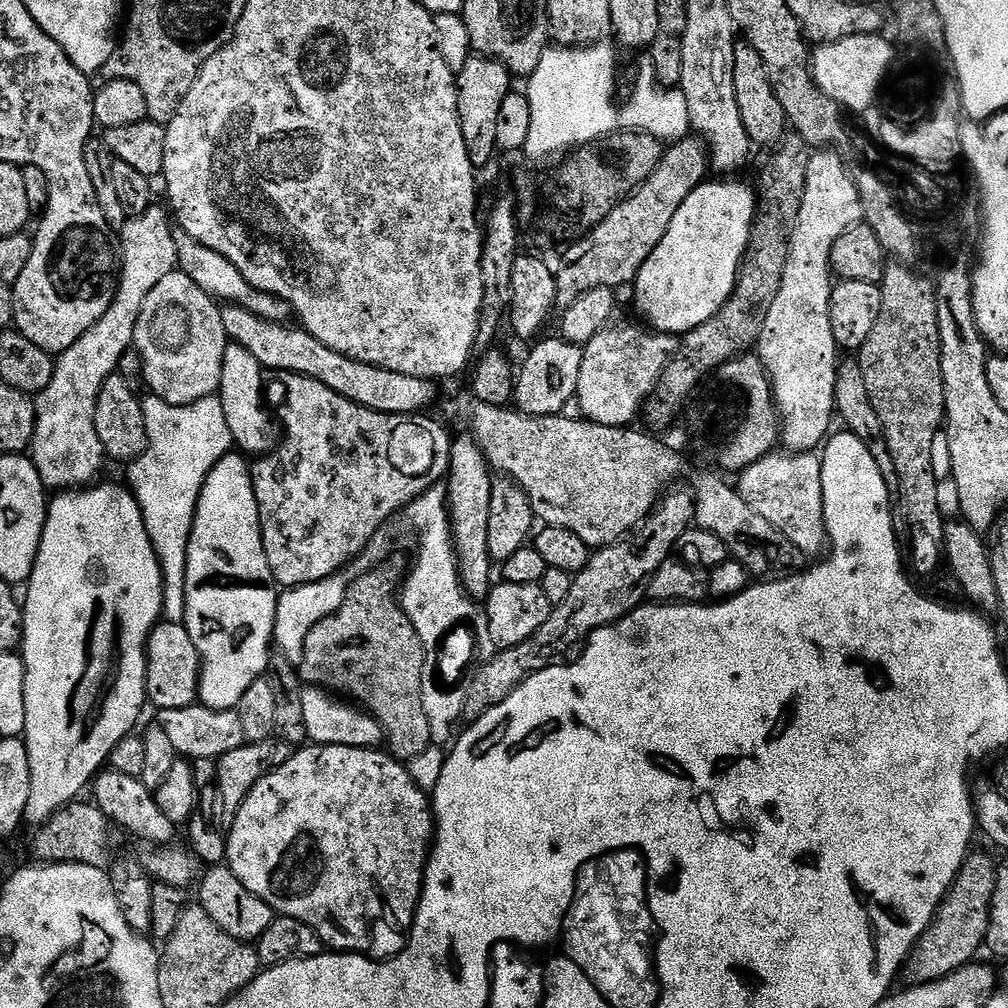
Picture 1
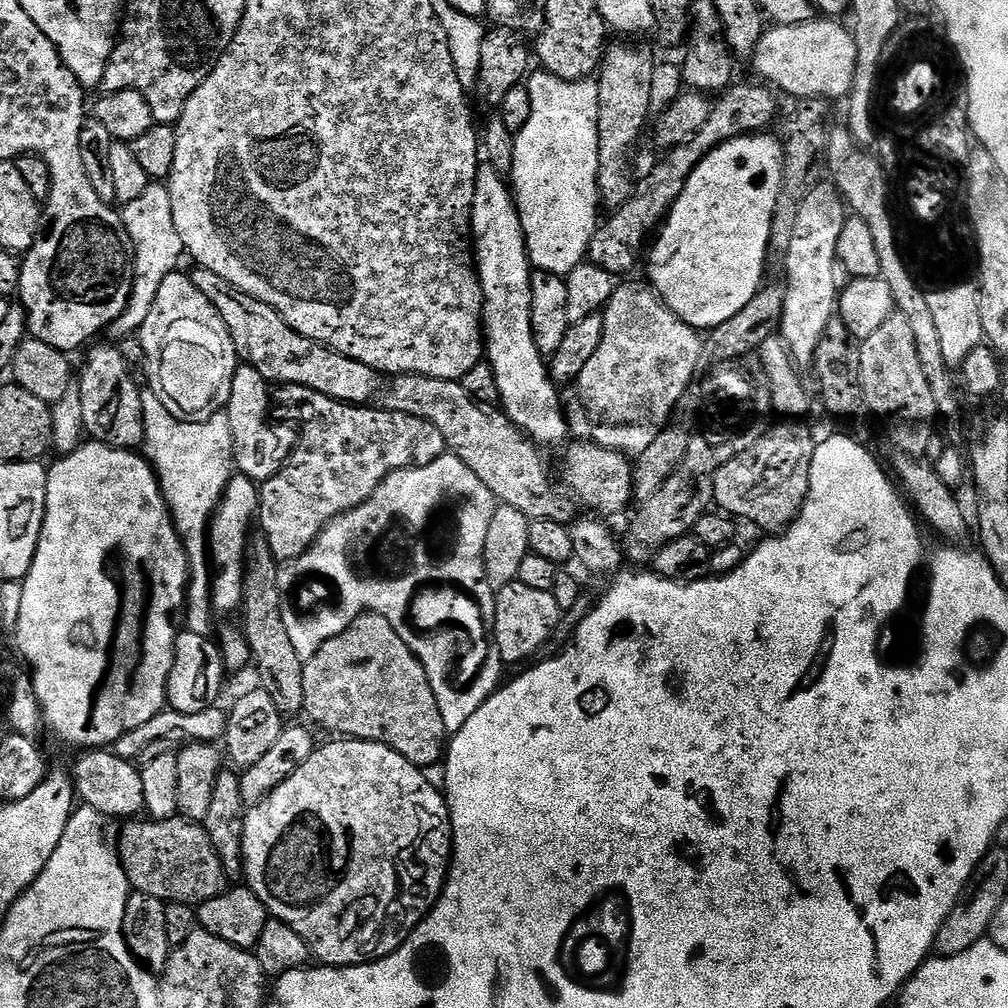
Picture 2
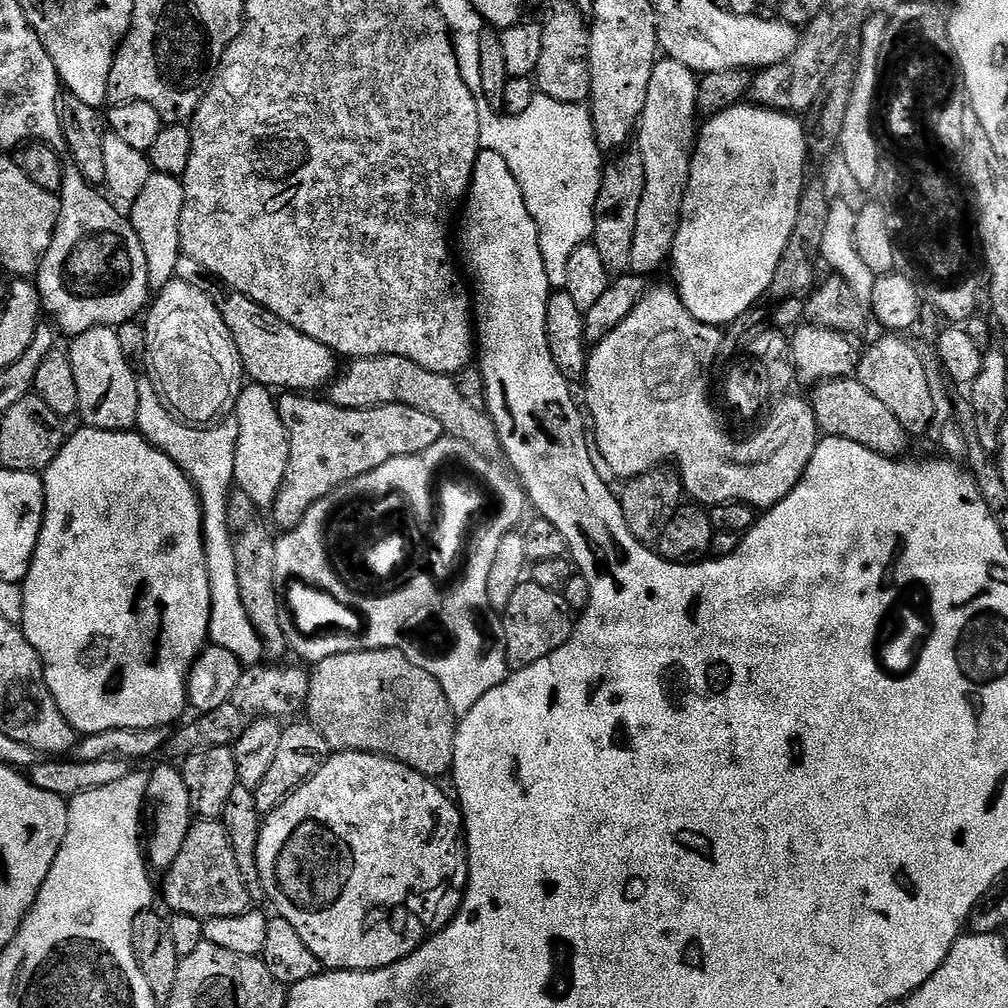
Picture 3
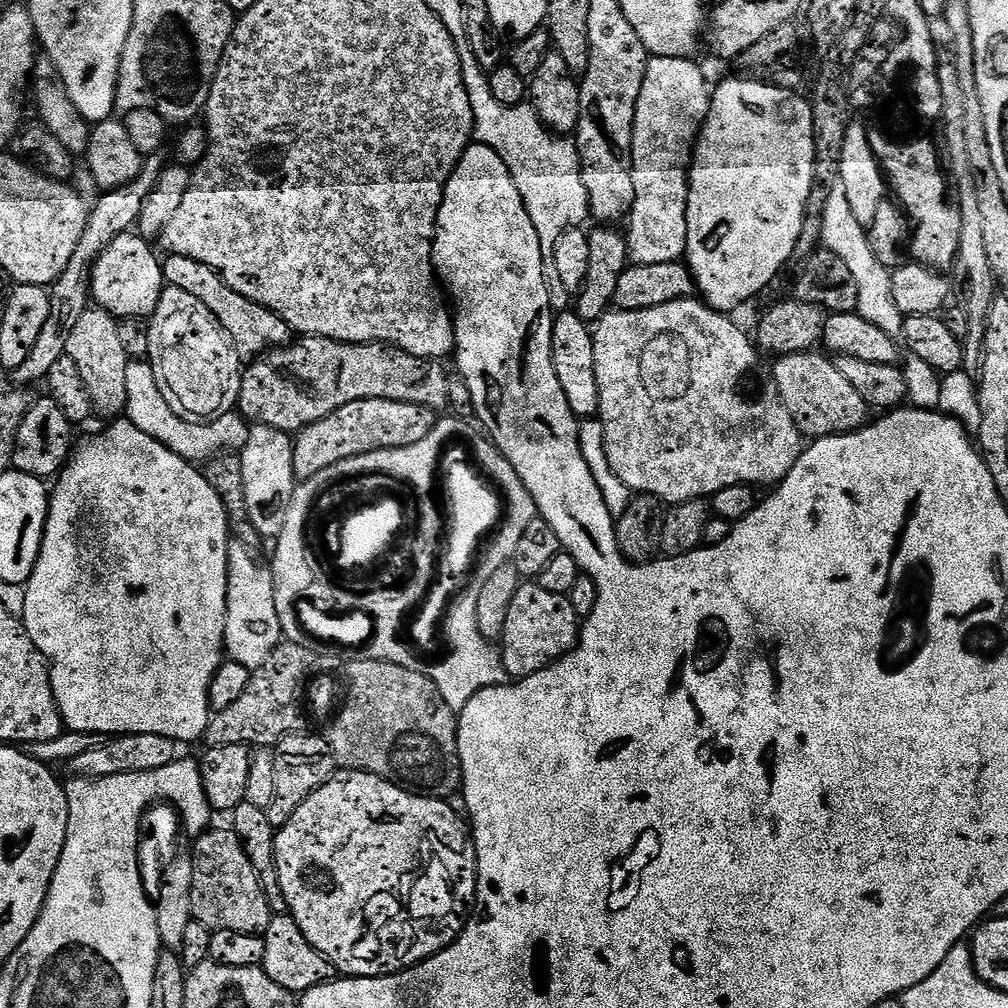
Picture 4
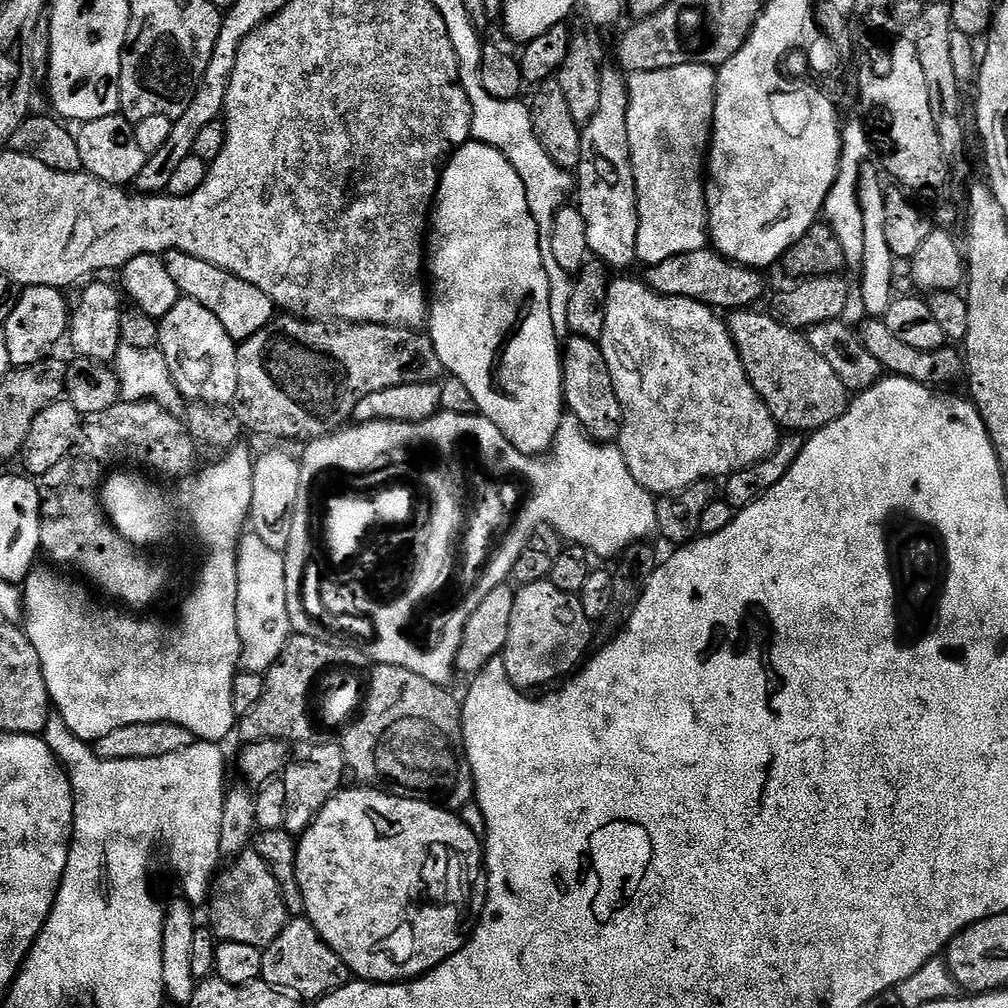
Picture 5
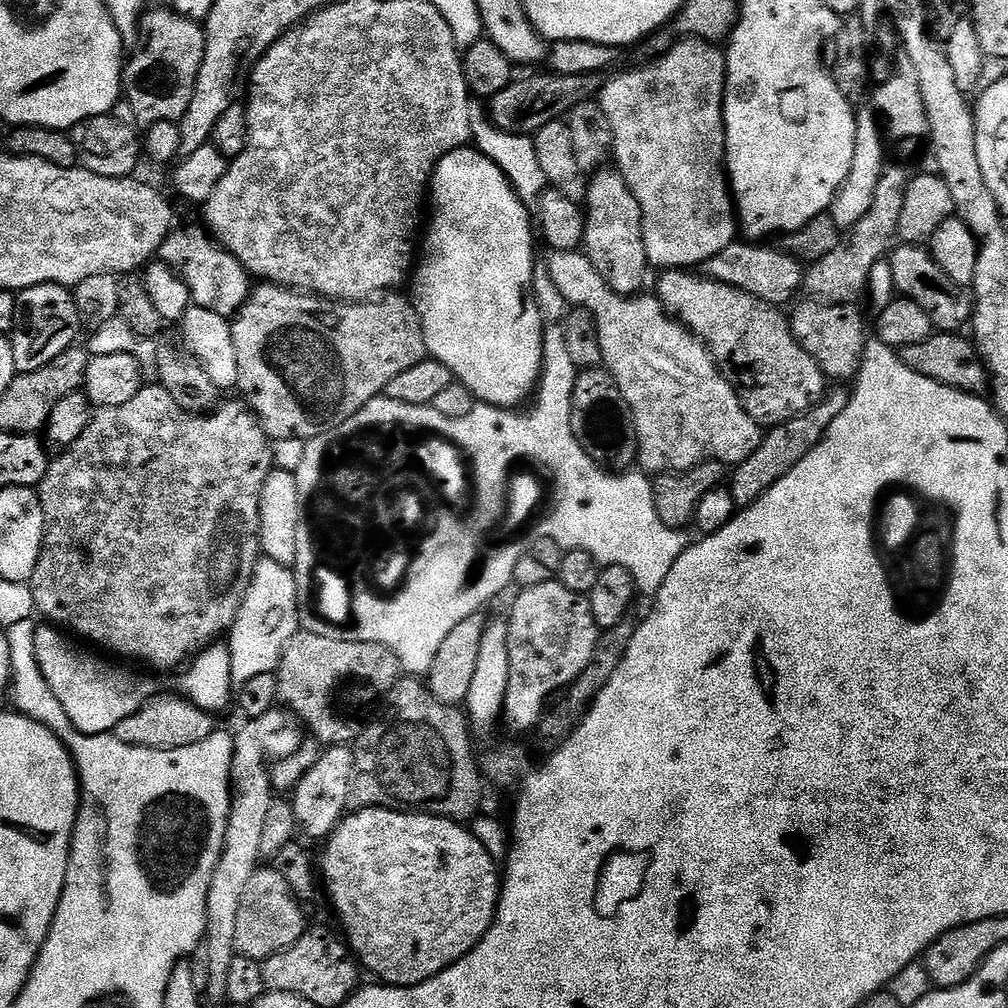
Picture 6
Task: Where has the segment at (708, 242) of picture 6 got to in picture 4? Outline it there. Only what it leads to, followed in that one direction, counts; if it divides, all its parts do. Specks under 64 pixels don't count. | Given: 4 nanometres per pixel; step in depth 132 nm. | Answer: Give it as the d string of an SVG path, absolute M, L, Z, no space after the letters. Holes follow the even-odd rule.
M652 56L648 62L642 94L632 131L632 177L634 178L634 206L627 221L628 258L632 264L654 266L657 262L680 260L688 251L688 171L692 169L692 154L696 140L712 105L710 84L695 59Z

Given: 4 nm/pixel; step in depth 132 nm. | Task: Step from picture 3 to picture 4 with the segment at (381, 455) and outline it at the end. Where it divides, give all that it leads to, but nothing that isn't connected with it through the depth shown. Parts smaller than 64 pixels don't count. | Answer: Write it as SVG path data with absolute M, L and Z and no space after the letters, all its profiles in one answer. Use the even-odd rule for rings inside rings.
M366 398L358 402L346 402L342 410L326 414L313 424L307 424L295 433L292 449L294 450L294 470L301 481L308 480L318 470L346 462L346 458L361 456L367 452L377 452L383 448L401 448L422 442L426 434L434 430L438 416L426 406L394 402L382 398Z

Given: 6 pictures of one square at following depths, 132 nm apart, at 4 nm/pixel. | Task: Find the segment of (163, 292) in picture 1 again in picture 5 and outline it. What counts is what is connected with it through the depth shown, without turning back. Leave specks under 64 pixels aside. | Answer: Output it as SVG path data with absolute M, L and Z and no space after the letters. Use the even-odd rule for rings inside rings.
M182 298L160 321L160 353L170 366L170 374L180 395L188 402L231 405L238 390L236 373L237 341L226 334L222 322L193 300Z

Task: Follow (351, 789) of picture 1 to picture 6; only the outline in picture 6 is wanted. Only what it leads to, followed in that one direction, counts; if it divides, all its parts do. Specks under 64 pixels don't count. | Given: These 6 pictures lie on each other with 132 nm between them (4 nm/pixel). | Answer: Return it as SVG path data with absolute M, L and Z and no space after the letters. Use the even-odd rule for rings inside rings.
M358 808L349 811L336 825L323 848L324 857L318 860L318 872L322 877L322 888L324 880L324 888L328 891L329 898L332 899L332 908L336 911L341 926L344 927L343 935L346 937L346 943L357 961L365 969L368 967L376 975L373 977L377 981L389 986L408 988L411 984L421 984L434 978L434 974L446 970L454 962L458 962L466 954L470 954L470 950L474 950L474 946L478 946L481 938L488 933L492 920L496 917L496 907L500 901L502 887L502 876L498 871L497 861L486 852L482 842L463 823L447 820L441 816L421 814L416 810Z

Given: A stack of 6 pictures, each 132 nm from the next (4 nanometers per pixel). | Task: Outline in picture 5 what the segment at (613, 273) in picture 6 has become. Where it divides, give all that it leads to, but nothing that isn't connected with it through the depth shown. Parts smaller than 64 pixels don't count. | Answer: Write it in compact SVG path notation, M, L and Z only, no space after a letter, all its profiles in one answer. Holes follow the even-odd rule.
M616 66L605 67L600 77L602 91L598 114L594 114L594 118L583 125L580 134L582 158L574 169L578 177L574 184L574 200L577 200L575 203L586 222L589 253L609 269L628 268L637 263L638 250L636 187L630 162L630 134L626 130L628 82L625 73Z

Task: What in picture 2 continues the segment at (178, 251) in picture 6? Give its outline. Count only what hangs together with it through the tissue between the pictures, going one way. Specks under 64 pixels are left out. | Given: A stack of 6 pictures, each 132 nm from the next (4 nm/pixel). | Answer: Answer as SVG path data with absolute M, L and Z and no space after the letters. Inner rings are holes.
M199 266L193 269L190 275L194 286L198 286L198 290L202 290L206 298L210 298L222 322L226 322L226 330L230 330L230 338L234 338L237 357L258 370L264 380L273 385L292 384L296 388L309 388L318 394L341 400L344 404L364 406L375 401L372 400L375 396L377 399L382 388L381 373L298 334L275 310L266 306L266 302L258 302L258 298L250 298L250 294L236 291L230 286L230 282L218 278L214 270Z

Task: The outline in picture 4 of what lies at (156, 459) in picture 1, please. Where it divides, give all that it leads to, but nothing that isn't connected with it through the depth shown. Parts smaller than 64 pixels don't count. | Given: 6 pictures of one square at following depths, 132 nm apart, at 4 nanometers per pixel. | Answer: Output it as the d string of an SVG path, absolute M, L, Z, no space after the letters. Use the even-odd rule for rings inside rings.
M134 360L129 363L126 370L126 398L126 419L138 426L138 430L150 434L150 438L162 442L162 446L174 450L174 454L178 454L183 460L207 462L225 450L235 449L244 443L246 420L239 411L233 410L207 422L178 418L178 414L170 410L170 402L162 398L162 390L158 390L158 378L154 378L151 364L145 361ZM241 540L228 541L228 593L226 594L226 634L224 651L227 659L250 669L258 669L282 643L278 606L274 606L274 578L271 567L256 561L257 553Z

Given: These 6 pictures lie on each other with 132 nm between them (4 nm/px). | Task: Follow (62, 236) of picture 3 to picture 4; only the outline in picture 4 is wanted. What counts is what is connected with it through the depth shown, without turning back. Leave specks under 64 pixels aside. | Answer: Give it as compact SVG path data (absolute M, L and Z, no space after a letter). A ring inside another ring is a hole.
M135 231L124 232L98 258L92 268L91 299L95 307L105 308L117 318L138 318L143 320L156 313L160 296L165 290L164 266L161 257L156 257L157 249L151 248L149 241Z

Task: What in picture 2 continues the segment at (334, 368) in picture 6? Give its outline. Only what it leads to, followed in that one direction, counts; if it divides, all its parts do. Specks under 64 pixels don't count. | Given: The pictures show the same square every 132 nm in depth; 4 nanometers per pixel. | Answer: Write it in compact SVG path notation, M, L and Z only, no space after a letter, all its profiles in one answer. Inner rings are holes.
M393 376L383 389L382 400L383 396L384 411L410 414L438 426L438 430L442 430L445 449L451 455L462 458L462 462L466 462L466 466L482 478L500 504L522 510L529 520L550 518L568 522L573 519L571 502L560 496L558 489L552 488L548 464L536 441L528 439L503 411L473 402L459 380Z

